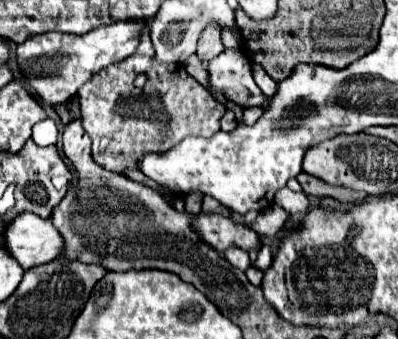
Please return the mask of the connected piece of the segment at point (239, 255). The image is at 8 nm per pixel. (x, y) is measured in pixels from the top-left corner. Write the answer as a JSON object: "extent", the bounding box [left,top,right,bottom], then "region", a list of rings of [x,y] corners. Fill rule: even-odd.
{"extent":[225,247,251,271],"region":[[[237,247],[225,249],[225,259],[227,259],[233,267],[237,267],[237,269],[241,269],[241,271],[247,271],[247,269],[251,267],[251,261],[249,261],[247,251],[237,249]]]}

